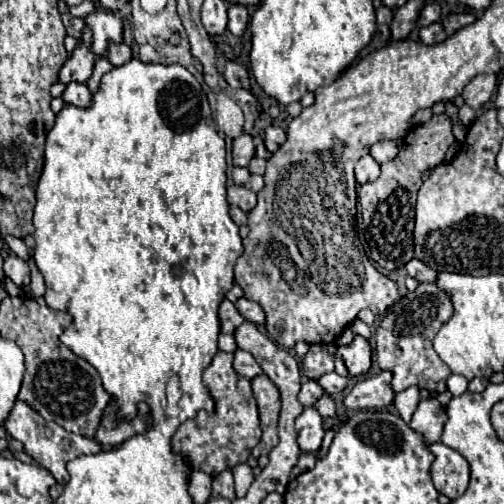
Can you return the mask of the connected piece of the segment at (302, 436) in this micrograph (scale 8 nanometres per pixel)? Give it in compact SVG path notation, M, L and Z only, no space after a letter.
M315 408L303 410L303 414L295 420L295 430L297 430L297 442L301 452L315 454L321 448L325 432L323 432L321 416Z

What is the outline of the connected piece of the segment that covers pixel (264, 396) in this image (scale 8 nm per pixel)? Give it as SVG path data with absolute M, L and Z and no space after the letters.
M265 374L255 376L255 380L251 380L251 384L253 384L253 394L255 394L257 406L259 406L261 426L263 426L263 438L253 448L251 454L255 458L259 458L261 454L269 454L279 444L277 420L279 420L281 398L279 398L279 390L275 388L275 384Z

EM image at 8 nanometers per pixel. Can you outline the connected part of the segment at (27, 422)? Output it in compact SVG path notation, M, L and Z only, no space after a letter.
M19 400L13 406L13 410L11 410L11 414L9 414L7 422L5 422L5 428L7 428L9 436L19 440L25 446L25 452L39 466L47 468L55 476L55 480L59 484L67 484L67 480L69 480L69 474L67 474L67 468L65 468L69 460L73 460L73 458L77 458L81 454L93 454L93 450L101 452L101 448L103 448L97 440L91 440L91 438L85 438L85 436L79 436L79 434L71 434L65 428L61 428L59 424L55 424L55 422L53 424L45 422L31 406L27 406L27 404L19 402Z

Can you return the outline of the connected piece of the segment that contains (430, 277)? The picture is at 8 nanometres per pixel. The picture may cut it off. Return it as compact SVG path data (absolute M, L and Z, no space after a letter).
M413 258L411 262L407 262L405 270L407 270L407 274L411 278L415 278L419 282L435 282L437 280L437 272L431 266L427 266L421 260L417 260L417 258Z

